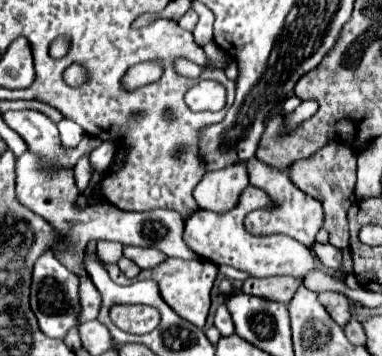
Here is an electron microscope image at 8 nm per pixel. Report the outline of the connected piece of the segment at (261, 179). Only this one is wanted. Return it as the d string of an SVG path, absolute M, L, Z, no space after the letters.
M257 158L247 162L247 172L249 172L251 184L255 188L265 190L275 206L249 212L247 218L245 218L245 228L251 234L287 234L287 236L299 240L301 244L305 244L307 248L313 248L315 236L323 228L323 208L321 208L321 204L315 198L311 198L309 194L305 194L303 190L299 190L289 180L289 176L285 172L281 172L273 166L267 166L267 164L259 162Z

